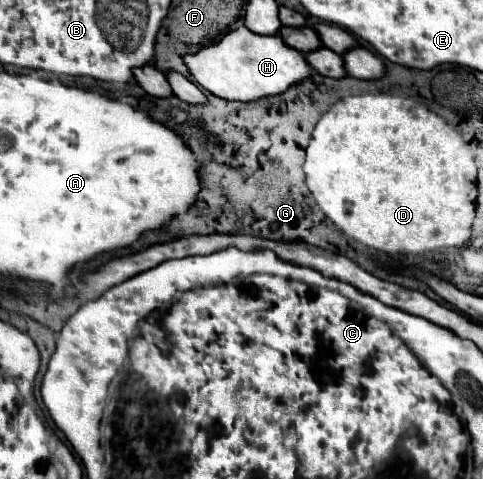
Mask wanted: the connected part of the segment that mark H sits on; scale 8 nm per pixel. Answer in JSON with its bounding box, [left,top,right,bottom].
[184,26,312,102]

